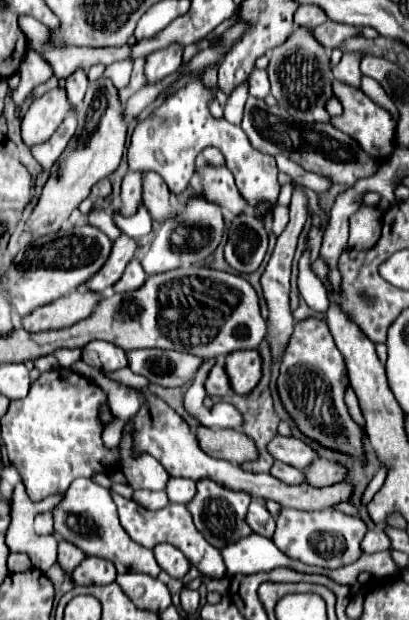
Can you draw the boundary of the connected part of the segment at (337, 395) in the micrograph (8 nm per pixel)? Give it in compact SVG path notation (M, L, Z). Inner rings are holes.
M321 318L297 322L291 334L291 342L287 344L285 350L281 376L277 380L281 400L305 436L319 440L319 444L329 446L333 450L361 456L363 454L361 428L351 420L347 412L343 400L345 386L347 386L345 362L337 346L333 344L333 336L327 324Z

